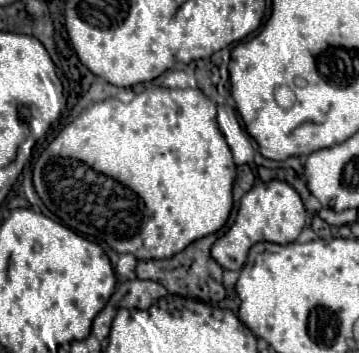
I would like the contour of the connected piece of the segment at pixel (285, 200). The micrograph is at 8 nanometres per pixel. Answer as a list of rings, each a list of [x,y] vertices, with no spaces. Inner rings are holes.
[[[271,180],[271,182],[257,182],[243,198],[241,198],[241,208],[237,214],[235,224],[229,228],[225,236],[221,236],[213,248],[211,256],[223,270],[241,270],[247,262],[249,248],[253,244],[261,242],[271,242],[271,244],[291,244],[297,240],[299,232],[303,230],[307,220],[305,206],[287,182],[281,180]]]

